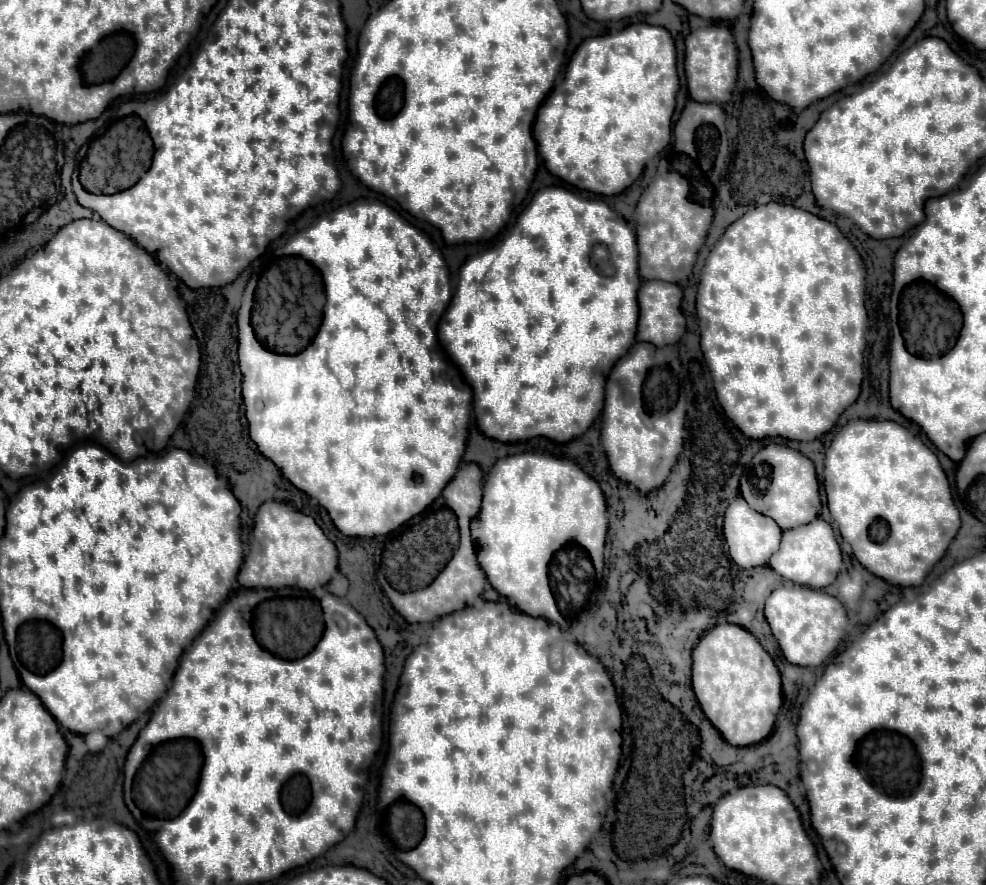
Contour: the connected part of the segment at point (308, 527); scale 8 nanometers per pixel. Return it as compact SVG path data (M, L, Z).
M274 500L264 502L254 516L254 530L250 536L250 552L238 572L238 584L242 588L300 588L306 584L308 570L308 592L316 586L326 584L338 566L338 554L334 544L318 528L314 518L296 512L288 504Z

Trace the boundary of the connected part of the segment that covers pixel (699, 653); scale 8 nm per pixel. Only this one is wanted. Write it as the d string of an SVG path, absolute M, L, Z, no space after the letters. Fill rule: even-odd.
M734 624L716 626L700 638L692 652L692 688L706 718L732 746L766 740L782 706L778 668L752 634Z

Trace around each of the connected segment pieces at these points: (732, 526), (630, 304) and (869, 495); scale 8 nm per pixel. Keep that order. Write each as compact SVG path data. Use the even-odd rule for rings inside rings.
M736 498L734 502L730 502L724 514L724 540L728 544L728 554L734 564L738 564L740 568L764 566L770 560L770 556L778 550L780 536L782 530L776 526L776 522L752 510L744 498Z
M550 186L540 190L532 200L532 204L520 214L512 234L498 248L488 250L486 254L480 254L462 266L458 288L450 300L448 310L444 312L438 324L438 338L444 350L456 362L456 366L472 386L474 418L476 418L478 430L484 436L500 442L526 442L532 438L548 438L556 444L566 444L574 438L580 438L592 426L596 416L602 412L604 384L606 384L608 372L636 340L638 288L640 288L638 250L636 250L636 236L632 226L626 220L622 220L606 202L596 200L592 196L586 198L578 192L572 192L560 186Z
M852 420L848 422L840 432L836 432L836 436L832 438L830 448L826 450L826 460L824 460L824 488L826 488L826 498L828 498L828 510L834 518L834 522L838 524L840 536L844 542L848 542L852 546L852 554L854 558L874 576L894 584L894 586L920 586L924 582L924 578L928 576L928 572L936 566L936 562L946 554L952 538L956 536L958 528L960 528L960 516L958 510L952 502L950 496L950 484L946 480L946 474L936 458L936 454L922 444L922 440L914 434L910 434L906 428L898 426L896 422L876 422L876 420Z

